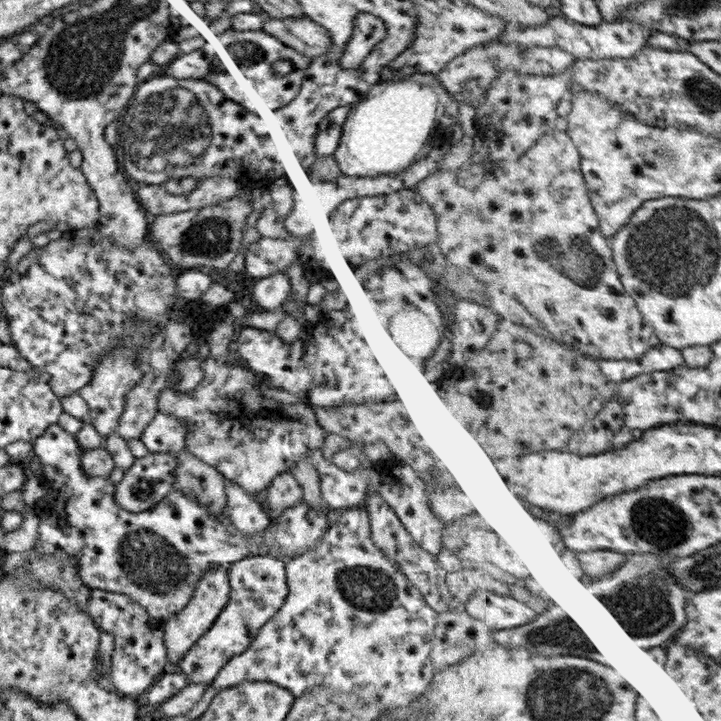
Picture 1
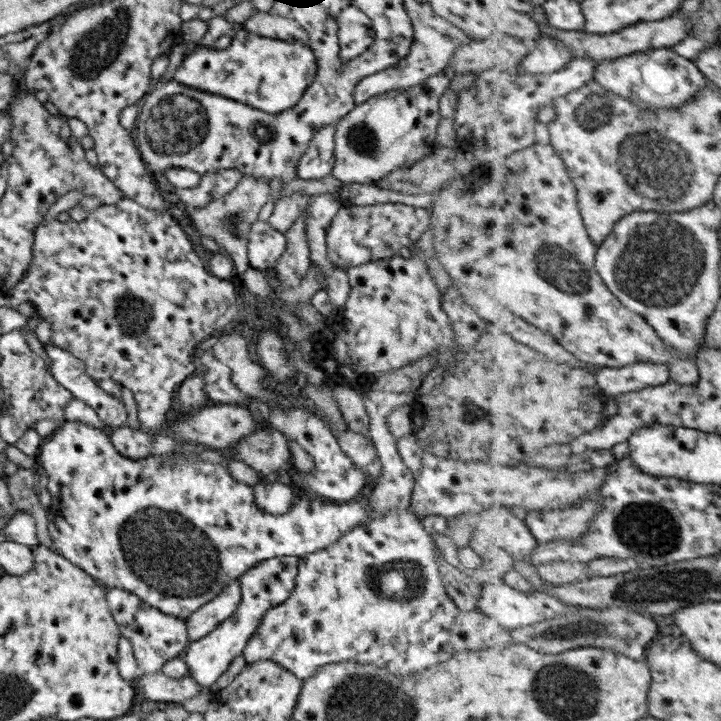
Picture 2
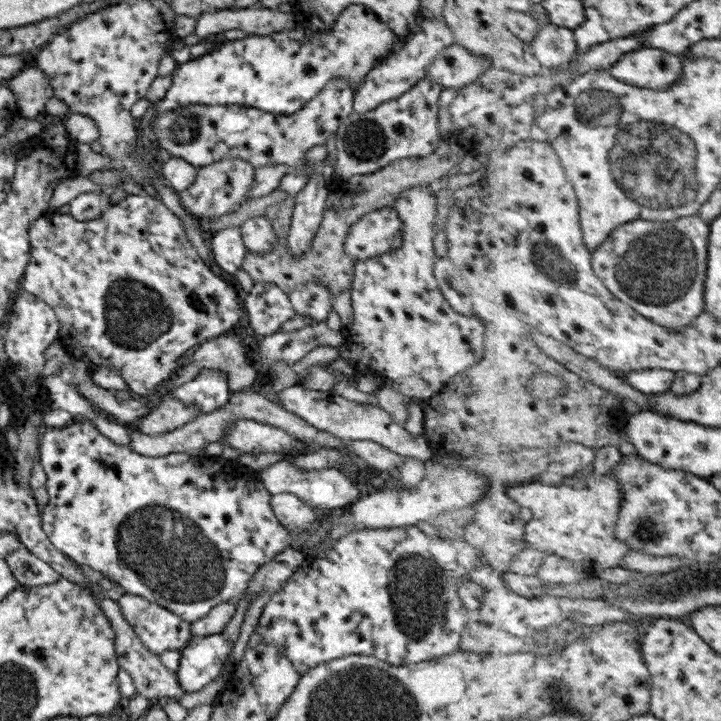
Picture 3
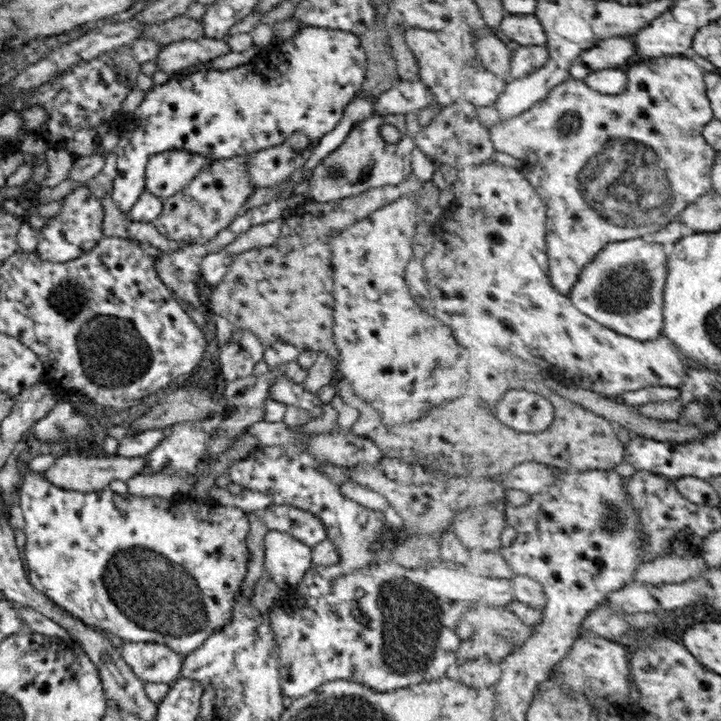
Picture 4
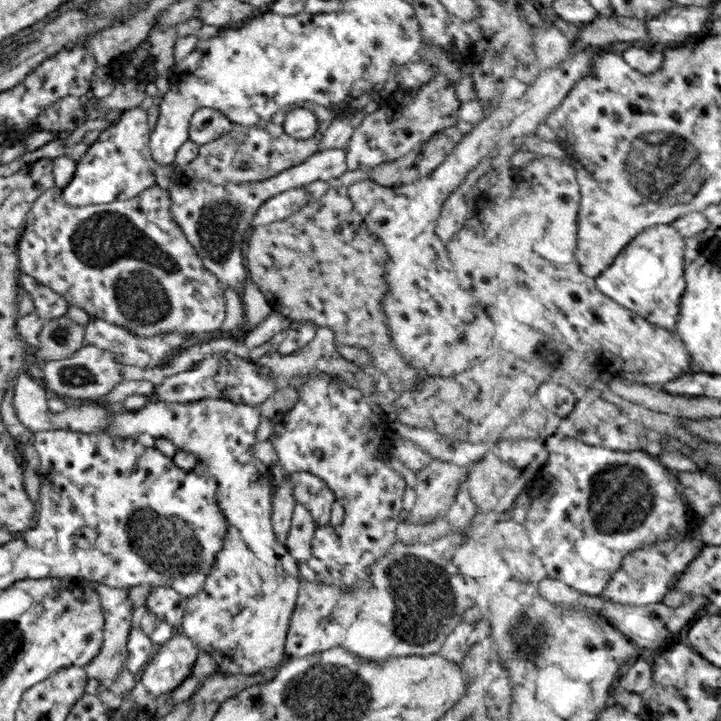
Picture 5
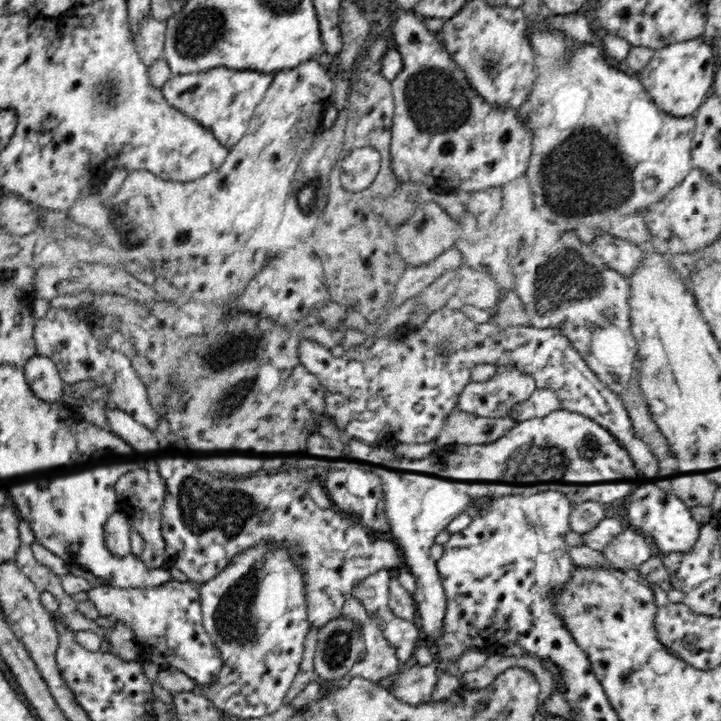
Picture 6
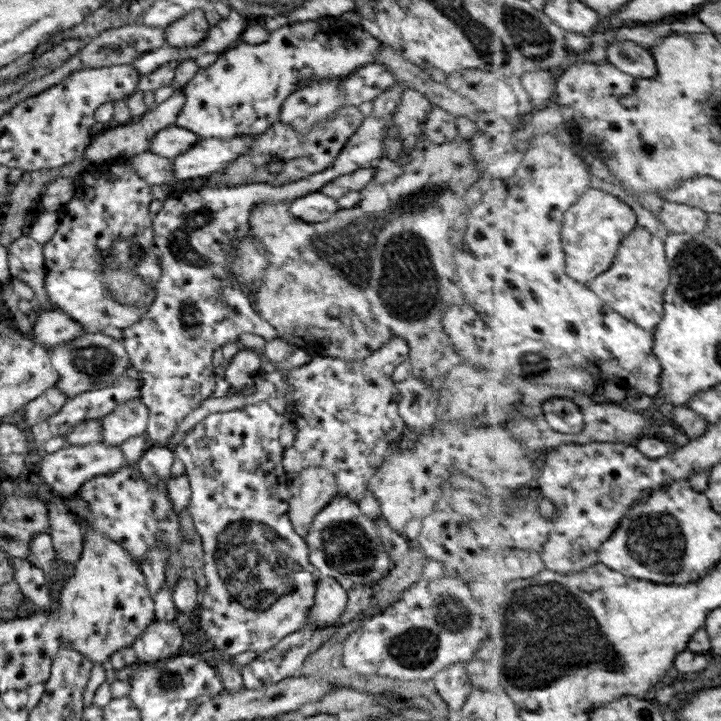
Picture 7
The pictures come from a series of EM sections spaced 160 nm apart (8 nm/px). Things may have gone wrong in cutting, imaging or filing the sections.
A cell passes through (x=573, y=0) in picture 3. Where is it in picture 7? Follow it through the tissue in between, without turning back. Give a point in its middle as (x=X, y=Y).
(x=569, y=12)

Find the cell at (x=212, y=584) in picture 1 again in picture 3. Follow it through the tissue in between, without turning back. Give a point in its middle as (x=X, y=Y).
(x=216, y=620)

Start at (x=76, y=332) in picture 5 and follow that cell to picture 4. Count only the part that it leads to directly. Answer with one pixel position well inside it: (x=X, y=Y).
(x=35, y=401)

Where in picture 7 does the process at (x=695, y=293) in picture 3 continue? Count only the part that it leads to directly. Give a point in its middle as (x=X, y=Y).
(x=636, y=286)

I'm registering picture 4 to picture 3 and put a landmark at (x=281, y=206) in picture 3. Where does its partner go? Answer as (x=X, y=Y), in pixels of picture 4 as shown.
(x=251, y=238)

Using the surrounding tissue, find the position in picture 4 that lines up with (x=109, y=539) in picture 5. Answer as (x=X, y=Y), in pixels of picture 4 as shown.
(x=101, y=596)

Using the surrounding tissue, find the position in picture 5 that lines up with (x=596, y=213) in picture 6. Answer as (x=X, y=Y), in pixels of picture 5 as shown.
(x=492, y=641)

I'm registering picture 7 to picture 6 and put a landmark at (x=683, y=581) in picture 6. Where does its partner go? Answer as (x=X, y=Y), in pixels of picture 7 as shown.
(x=118, y=705)

